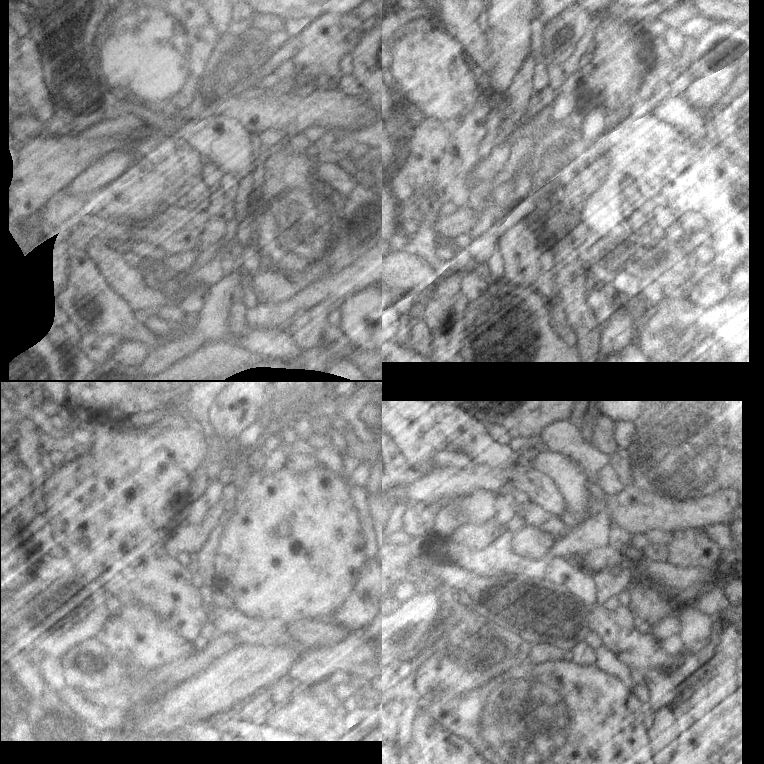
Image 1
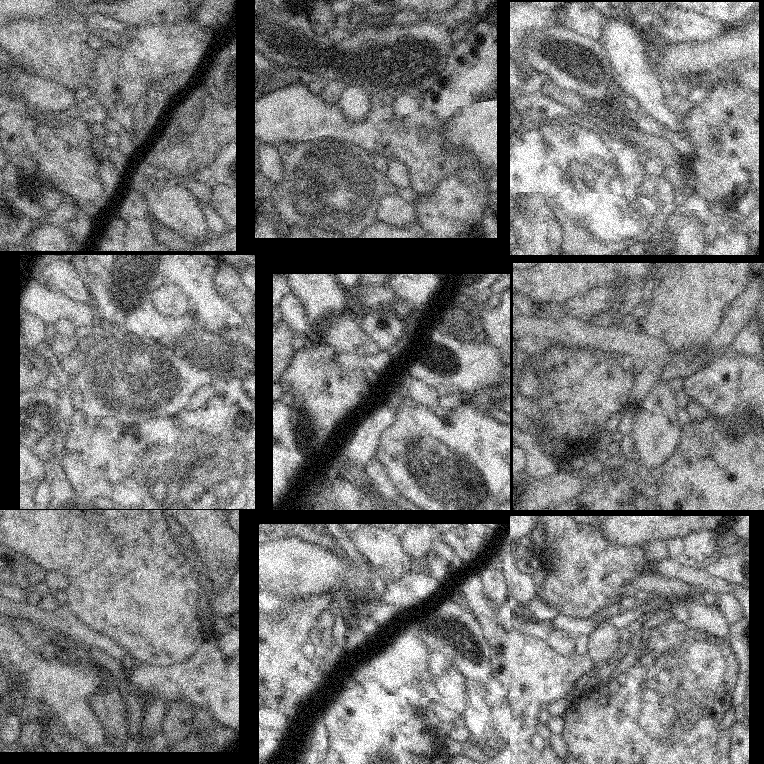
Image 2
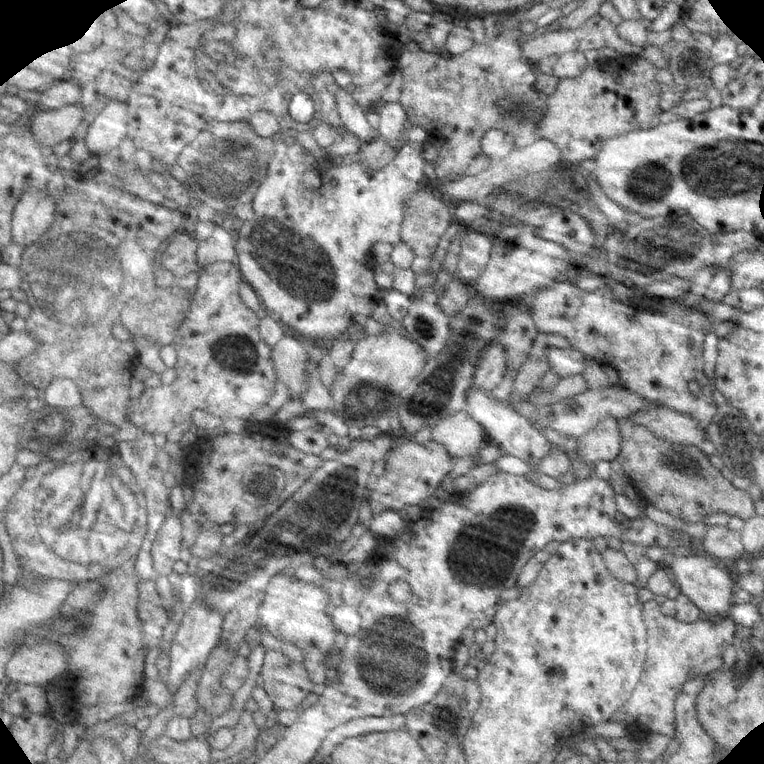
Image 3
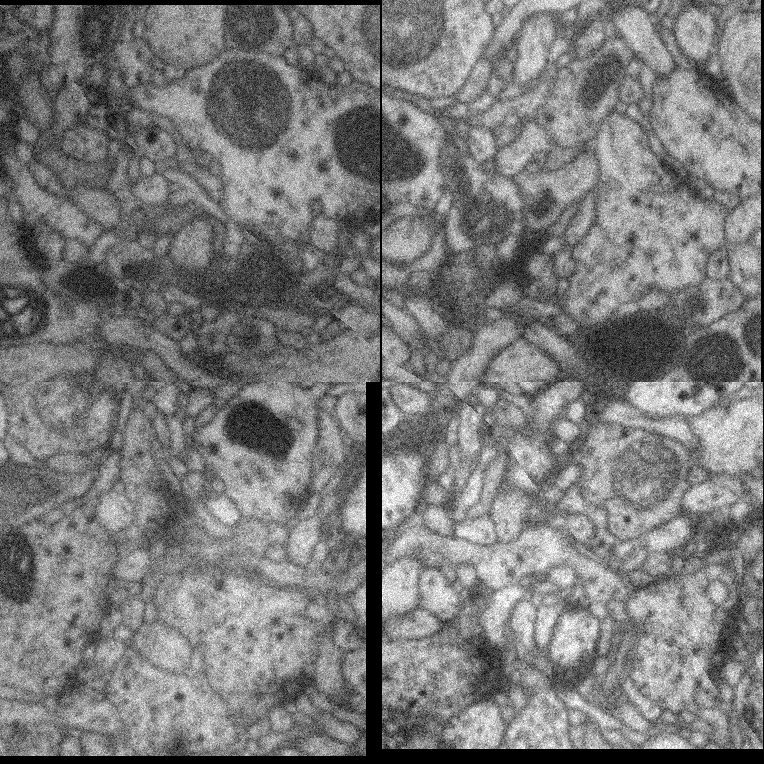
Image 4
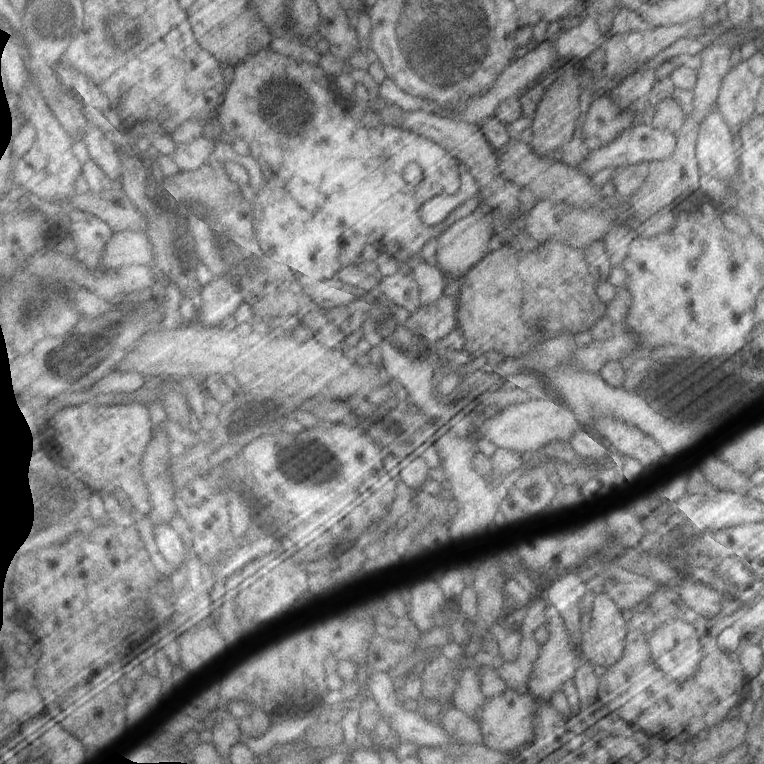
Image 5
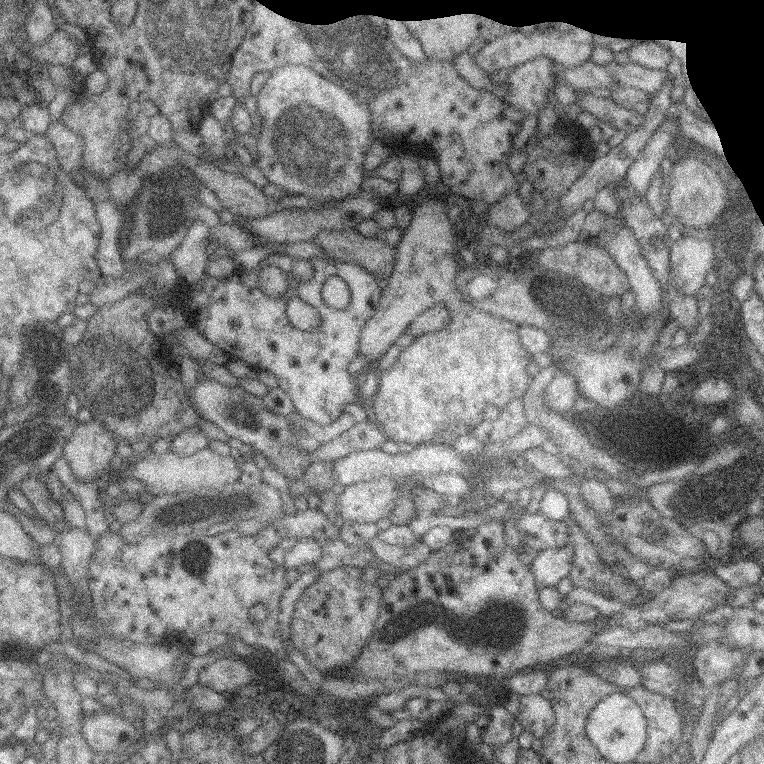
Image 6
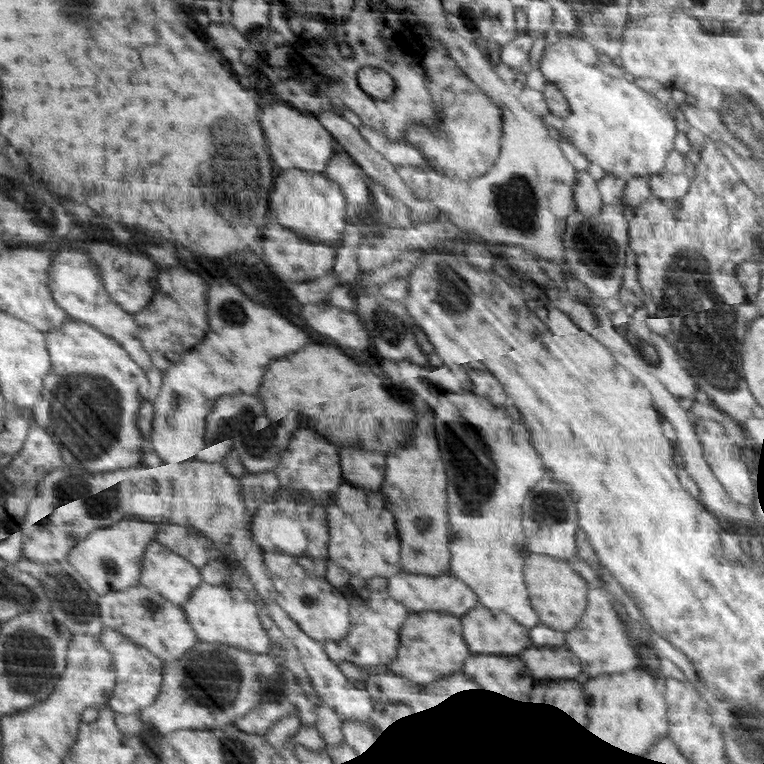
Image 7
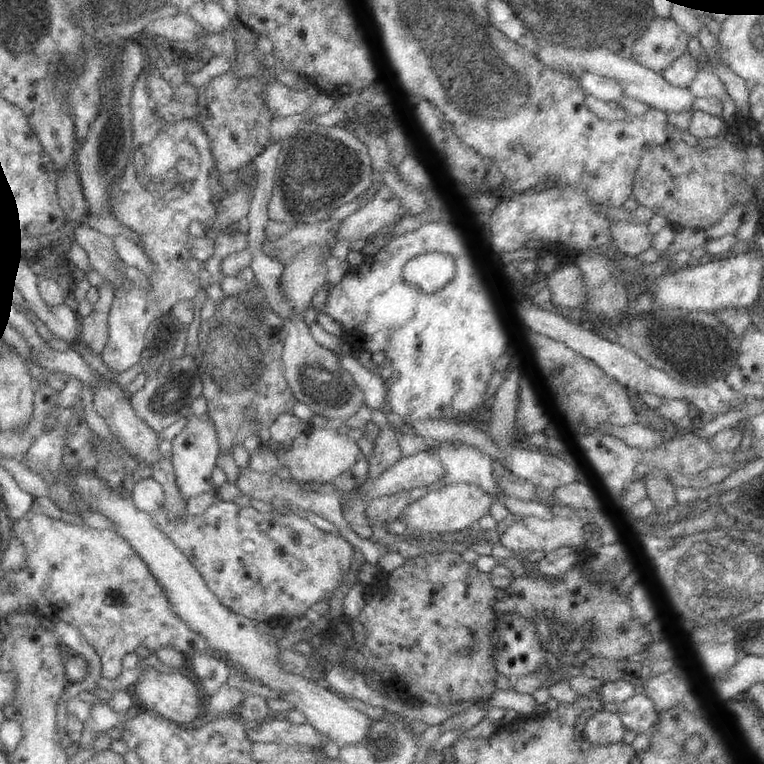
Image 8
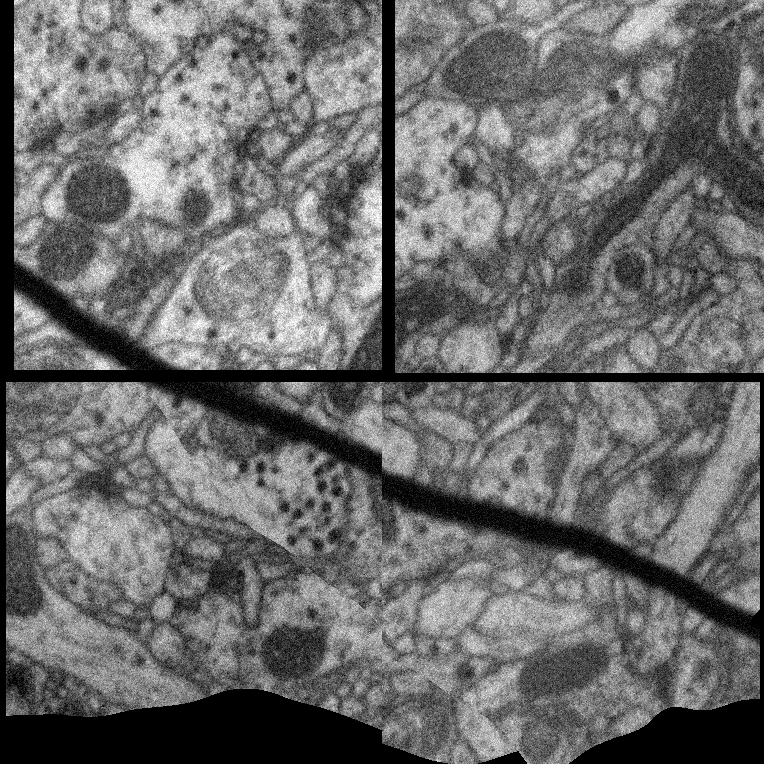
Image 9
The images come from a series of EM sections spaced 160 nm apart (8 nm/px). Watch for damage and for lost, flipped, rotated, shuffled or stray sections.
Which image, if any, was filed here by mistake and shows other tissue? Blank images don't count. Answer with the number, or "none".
7

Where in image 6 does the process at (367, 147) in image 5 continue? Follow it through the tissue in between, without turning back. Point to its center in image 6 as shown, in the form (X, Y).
(312, 366)

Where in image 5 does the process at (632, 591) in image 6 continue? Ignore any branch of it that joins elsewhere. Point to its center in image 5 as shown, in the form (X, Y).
(627, 440)

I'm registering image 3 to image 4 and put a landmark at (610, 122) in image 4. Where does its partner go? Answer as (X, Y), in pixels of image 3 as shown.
(681, 435)

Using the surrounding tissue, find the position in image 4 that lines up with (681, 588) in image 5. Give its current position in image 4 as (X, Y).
(646, 559)

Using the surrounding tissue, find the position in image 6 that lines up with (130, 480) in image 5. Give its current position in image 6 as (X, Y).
(39, 607)

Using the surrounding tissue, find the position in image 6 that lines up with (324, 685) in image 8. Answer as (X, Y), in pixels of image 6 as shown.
(228, 708)

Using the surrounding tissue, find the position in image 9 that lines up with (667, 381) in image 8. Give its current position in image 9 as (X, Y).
(104, 271)

